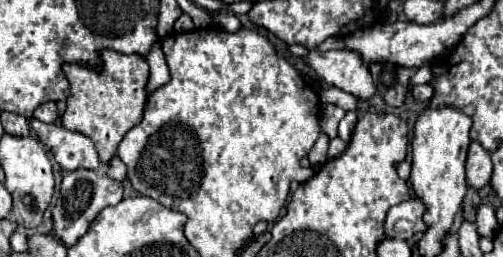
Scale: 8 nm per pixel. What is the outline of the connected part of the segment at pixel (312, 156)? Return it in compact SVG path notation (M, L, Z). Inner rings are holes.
M321 135L307 155L309 163L311 163L311 169L315 169L317 165L323 165L327 161L327 147L329 147L329 139L325 135Z

